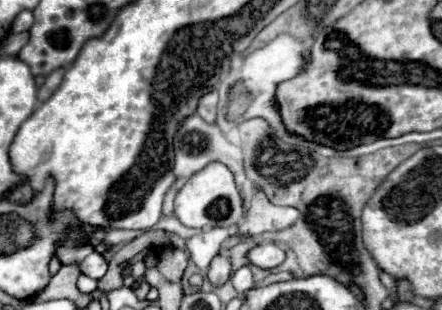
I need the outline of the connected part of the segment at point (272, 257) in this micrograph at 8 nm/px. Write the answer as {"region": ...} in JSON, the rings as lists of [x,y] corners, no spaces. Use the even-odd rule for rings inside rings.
{"region":[[[263,242],[263,244],[253,246],[247,252],[247,260],[253,266],[271,270],[271,268],[279,266],[285,260],[285,250],[283,250],[283,246],[277,246],[275,242]]]}

